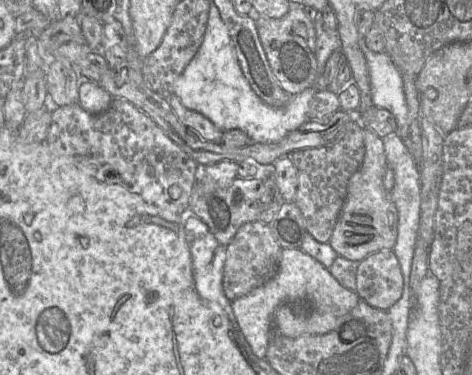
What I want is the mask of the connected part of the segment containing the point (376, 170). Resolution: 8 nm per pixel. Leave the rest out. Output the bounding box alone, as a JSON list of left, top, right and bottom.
[329,129,398,262]

